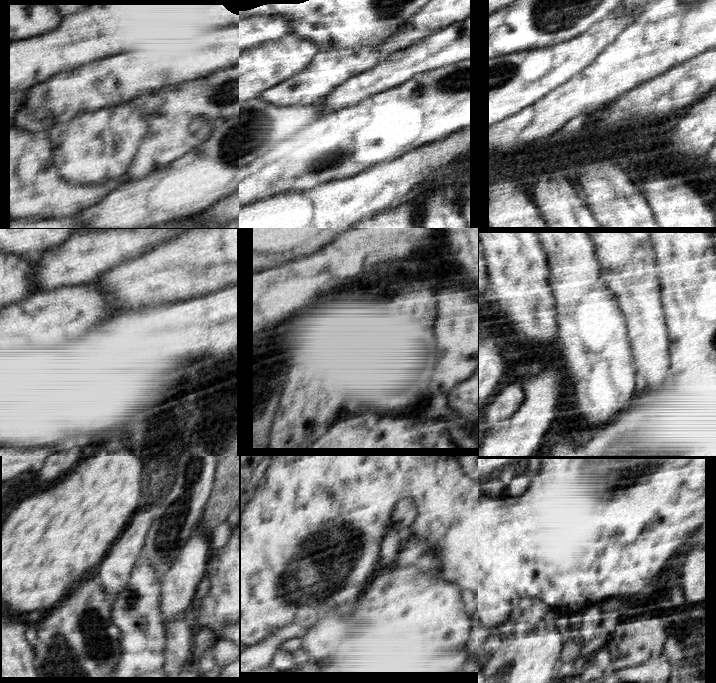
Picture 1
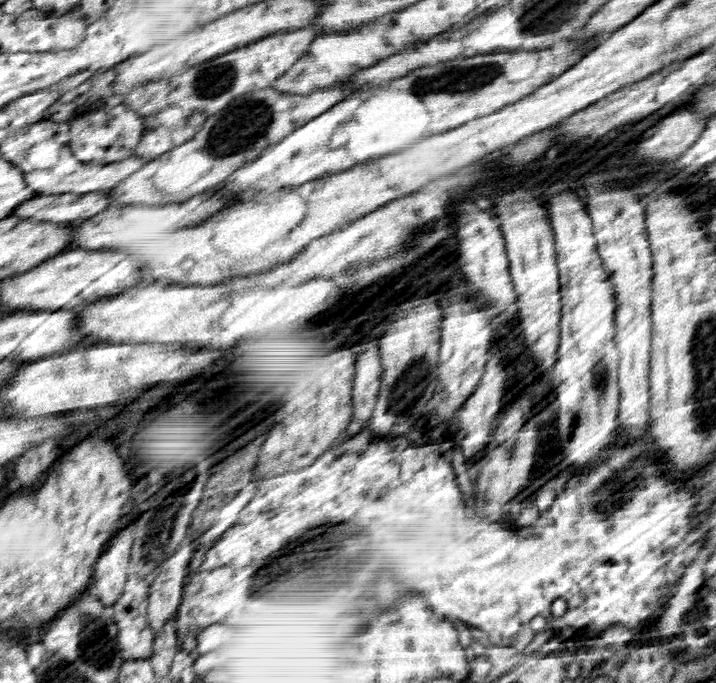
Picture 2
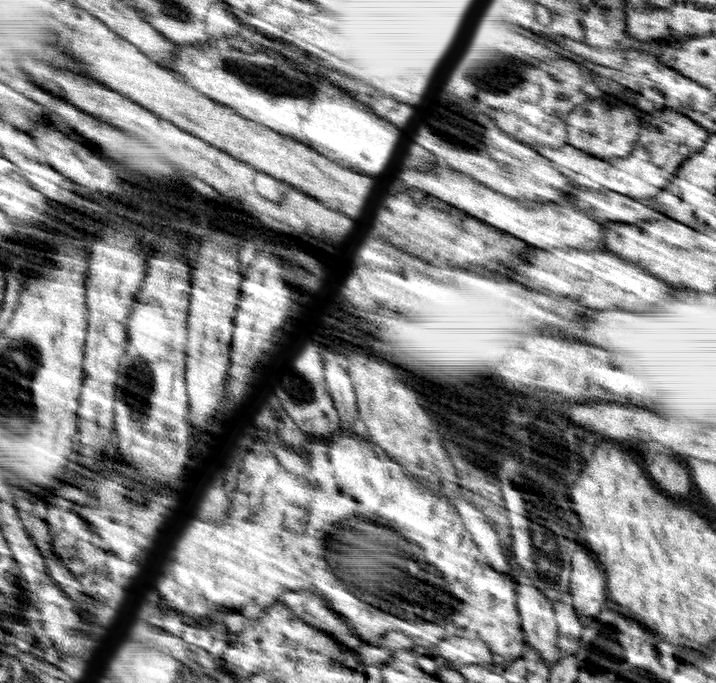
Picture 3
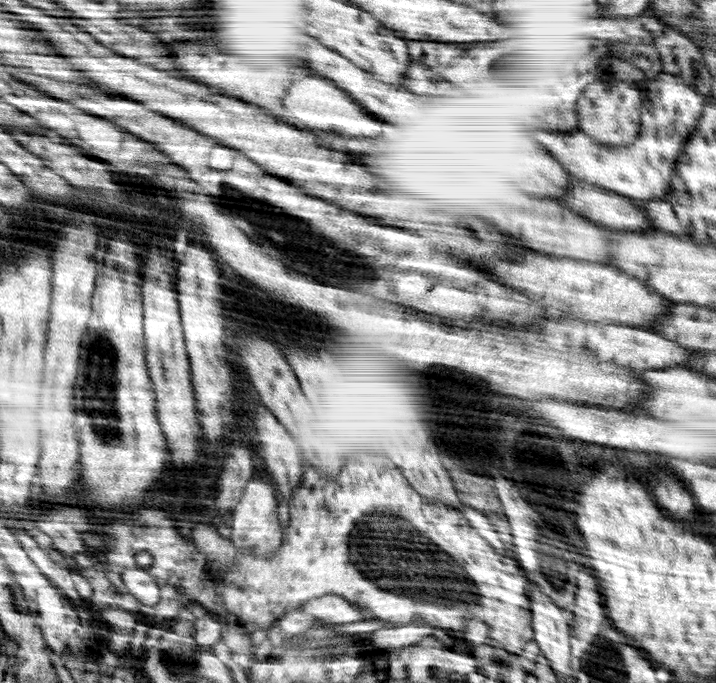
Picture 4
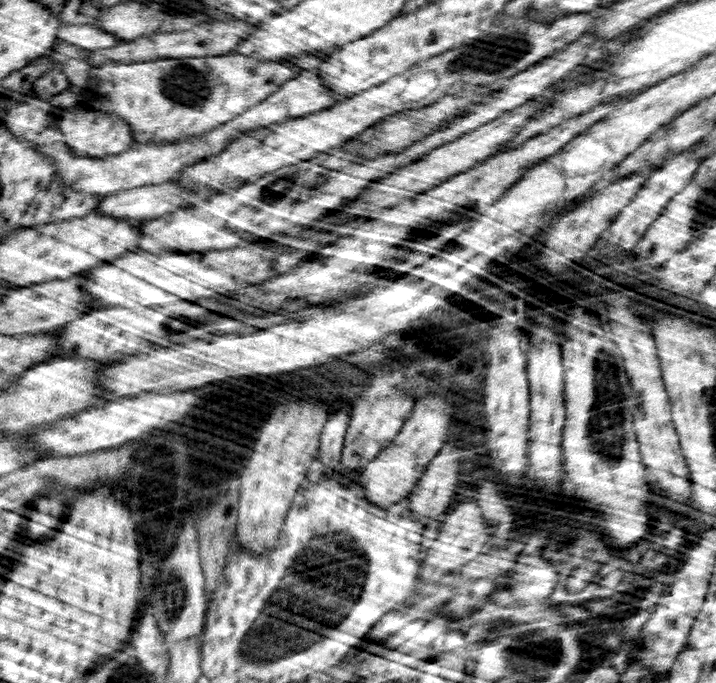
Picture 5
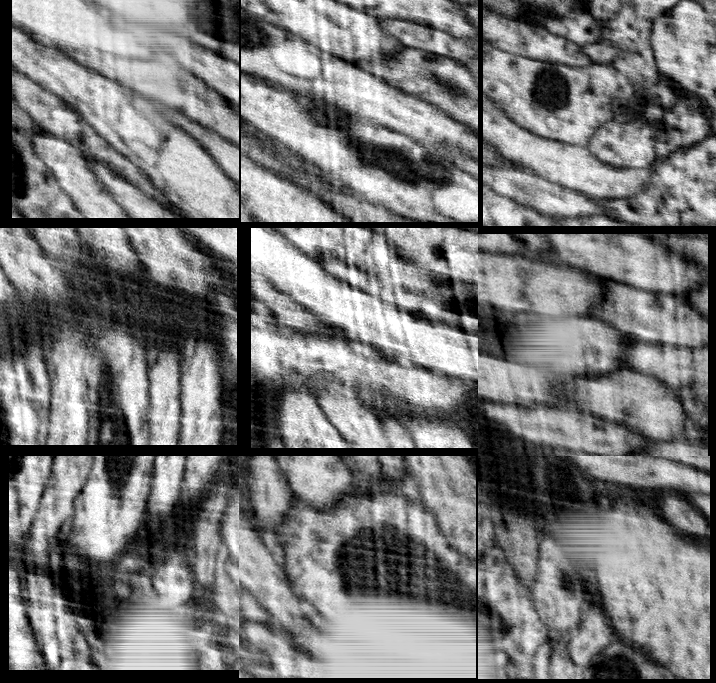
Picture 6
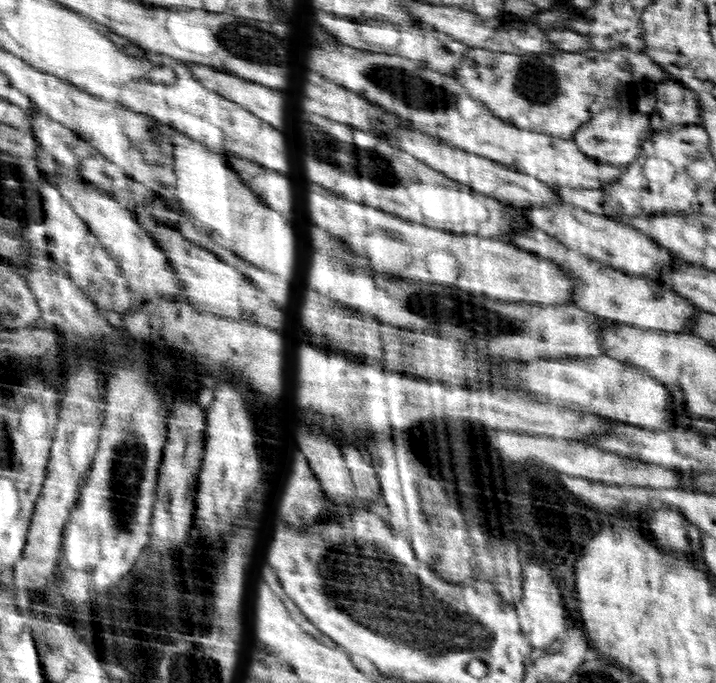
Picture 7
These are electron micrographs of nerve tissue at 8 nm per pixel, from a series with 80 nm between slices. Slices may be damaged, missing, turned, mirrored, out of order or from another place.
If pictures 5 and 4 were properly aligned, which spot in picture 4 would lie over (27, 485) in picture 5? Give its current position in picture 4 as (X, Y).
(689, 481)

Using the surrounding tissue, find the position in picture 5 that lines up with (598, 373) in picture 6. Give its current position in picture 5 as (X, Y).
(108, 359)

